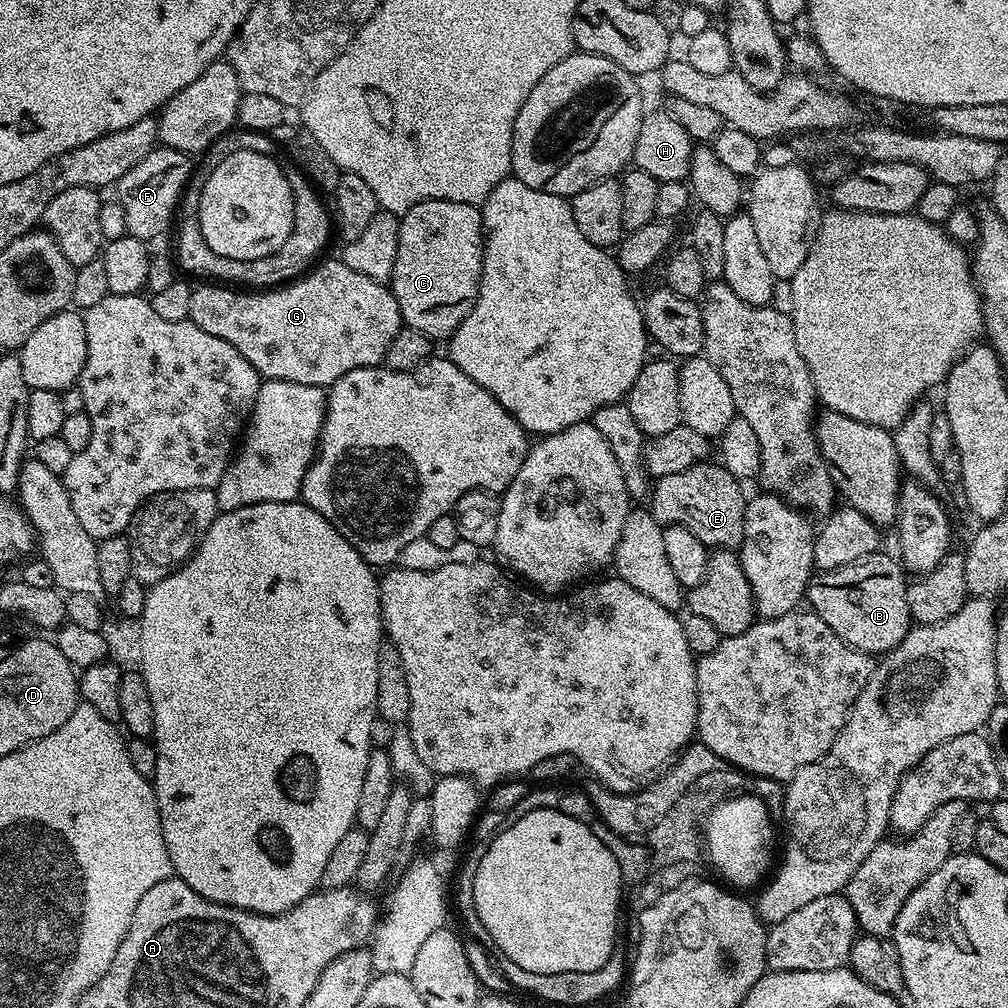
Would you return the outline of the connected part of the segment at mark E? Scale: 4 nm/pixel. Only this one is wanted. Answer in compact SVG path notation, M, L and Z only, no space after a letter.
M705 462L690 466L690 470L681 470L679 474L666 474L659 477L650 488L650 511L652 517L658 521L661 526L677 524L686 526L694 538L698 538L709 549L731 548L739 549L742 538L744 537L744 505L746 503L746 492L743 492L741 481L734 478L724 469L723 464L719 462Z

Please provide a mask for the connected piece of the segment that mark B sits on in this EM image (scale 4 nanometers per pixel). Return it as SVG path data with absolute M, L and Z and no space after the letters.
M877 550L850 566L813 575L808 582L806 604L818 618L822 618L822 622L826 622L826 626L830 626L830 630L834 630L834 634L838 634L838 638L842 638L842 642L867 656L880 658L894 651L898 642L906 638L908 629L913 627L914 621L906 606L907 589L906 573L899 559L895 555L887 556L884 550Z

